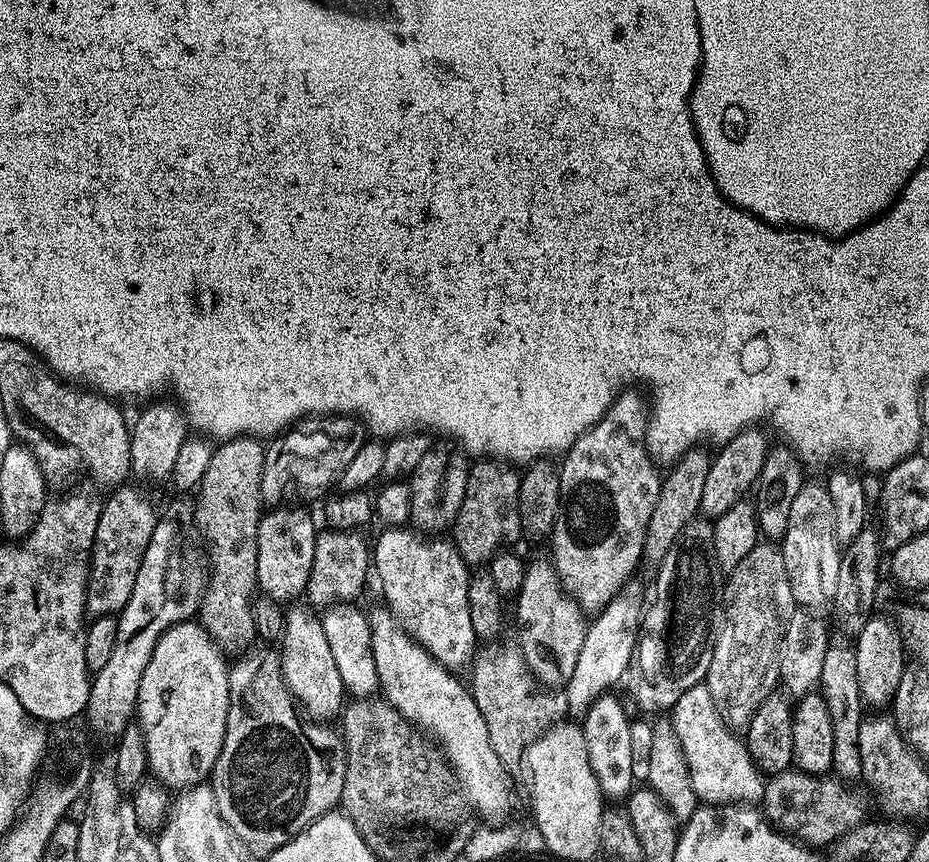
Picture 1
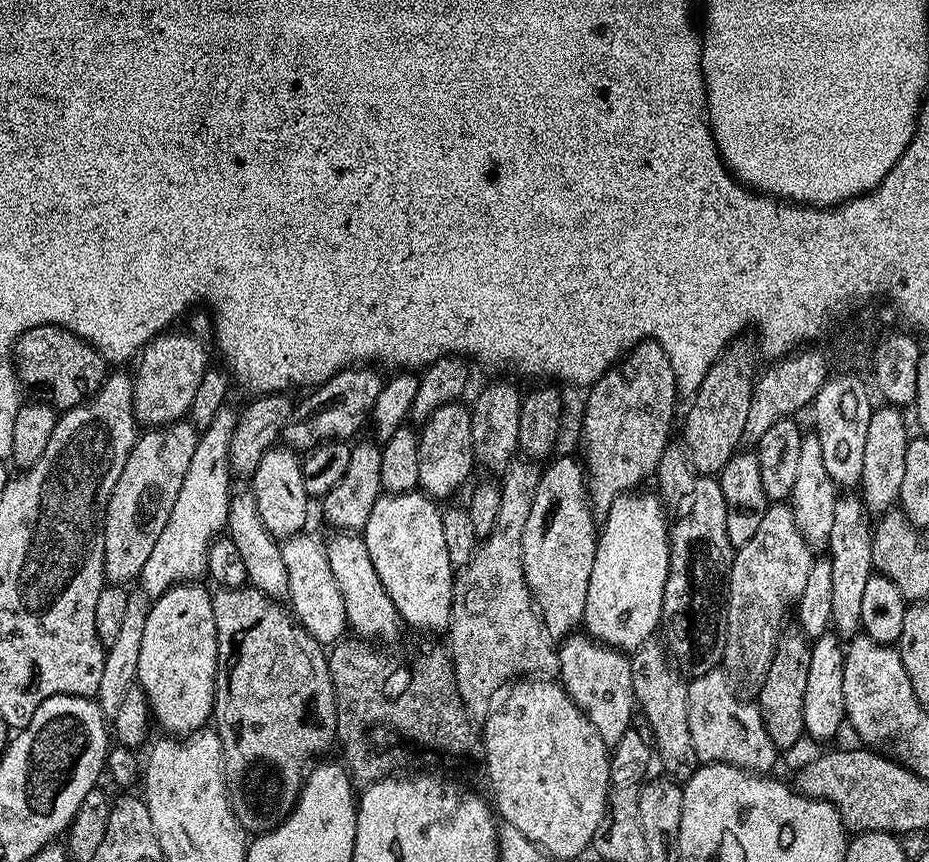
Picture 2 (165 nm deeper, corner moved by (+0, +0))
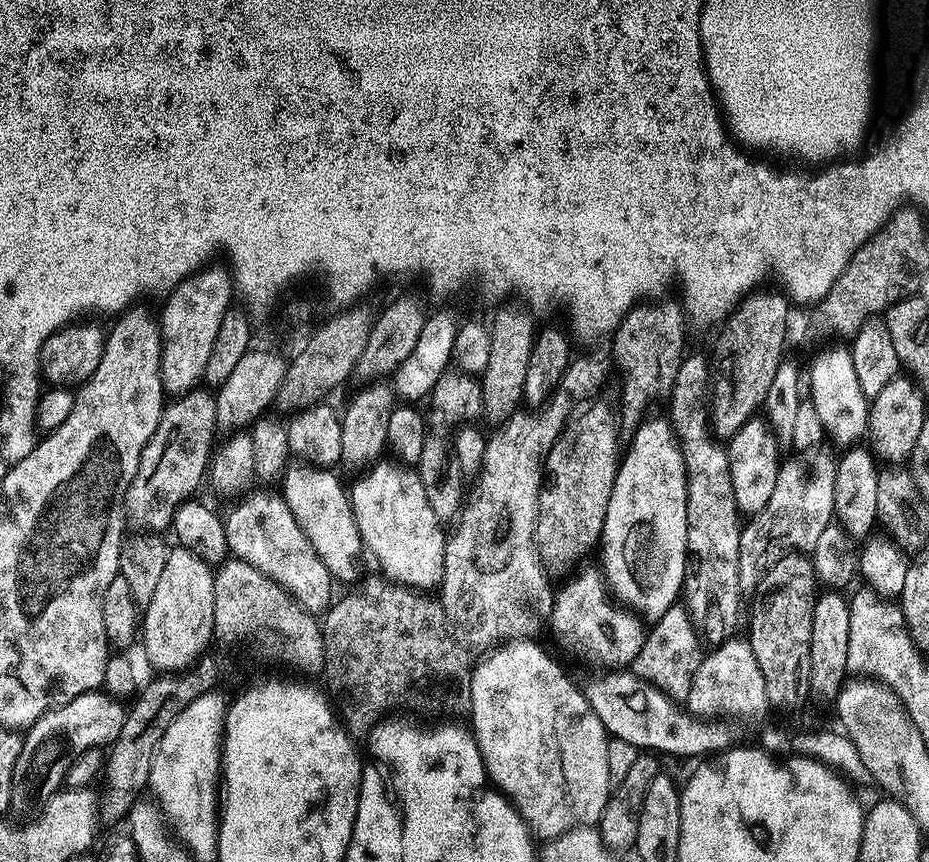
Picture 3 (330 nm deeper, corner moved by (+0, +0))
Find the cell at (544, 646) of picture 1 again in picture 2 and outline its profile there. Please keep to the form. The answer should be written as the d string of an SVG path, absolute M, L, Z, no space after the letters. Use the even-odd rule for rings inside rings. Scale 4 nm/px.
M559 456L547 465L548 469L543 469L540 485L532 496L530 515L526 518L526 526L522 530L524 577L536 602L536 611L553 638L563 638L581 627L586 610L586 590L590 586L590 570L594 570L598 539L598 524L592 521L594 513L588 502L586 469L577 457L575 460L572 456Z

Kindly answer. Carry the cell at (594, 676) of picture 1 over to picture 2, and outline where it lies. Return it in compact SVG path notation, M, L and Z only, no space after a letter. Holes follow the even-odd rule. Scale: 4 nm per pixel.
M644 491L618 497L606 513L608 521L598 532L582 621L583 631L592 639L610 648L619 648L625 654L635 652L657 635L670 558L669 517L664 517L661 497Z

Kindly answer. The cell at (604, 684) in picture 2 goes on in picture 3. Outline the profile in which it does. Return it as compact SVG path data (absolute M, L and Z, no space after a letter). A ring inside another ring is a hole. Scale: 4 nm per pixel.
M588 568L577 576L572 576L561 588L555 589L552 597L552 614L550 617L552 632L556 640L568 652L573 652L580 660L600 668L596 670L624 670L638 658L638 650L642 650L646 635L646 624L635 612L617 602L604 579L603 571Z

